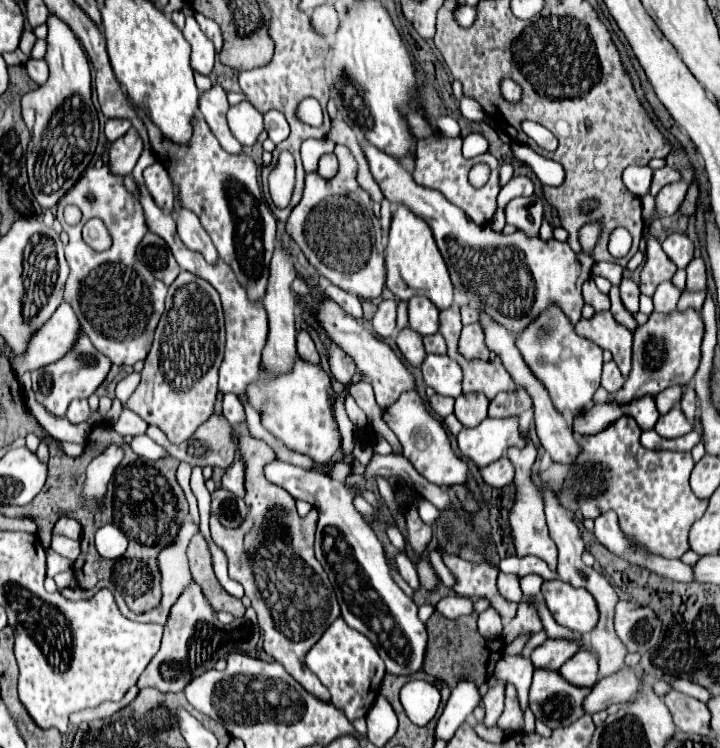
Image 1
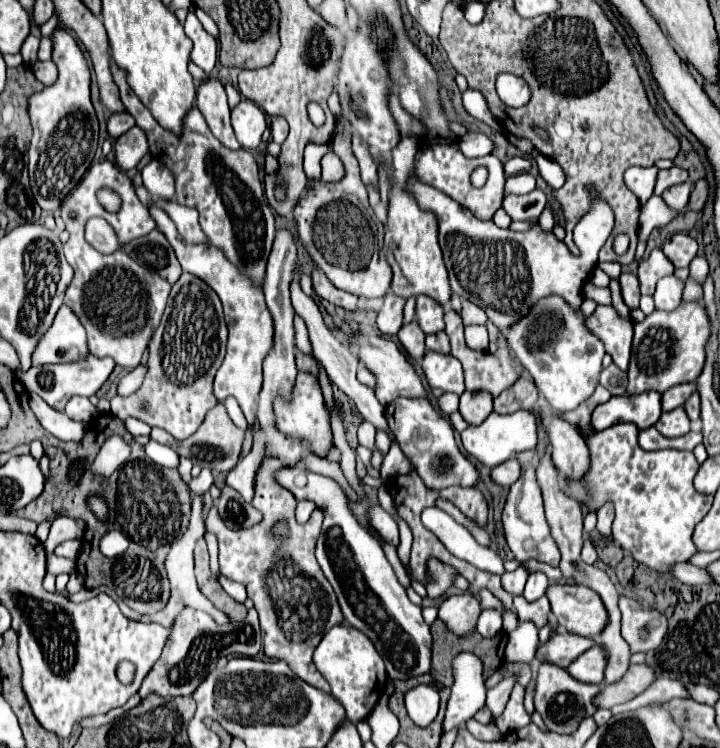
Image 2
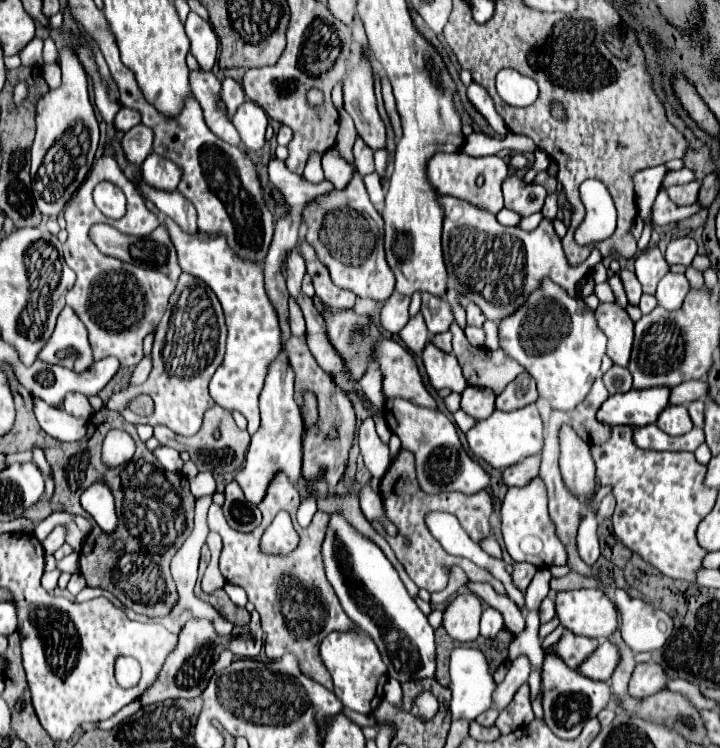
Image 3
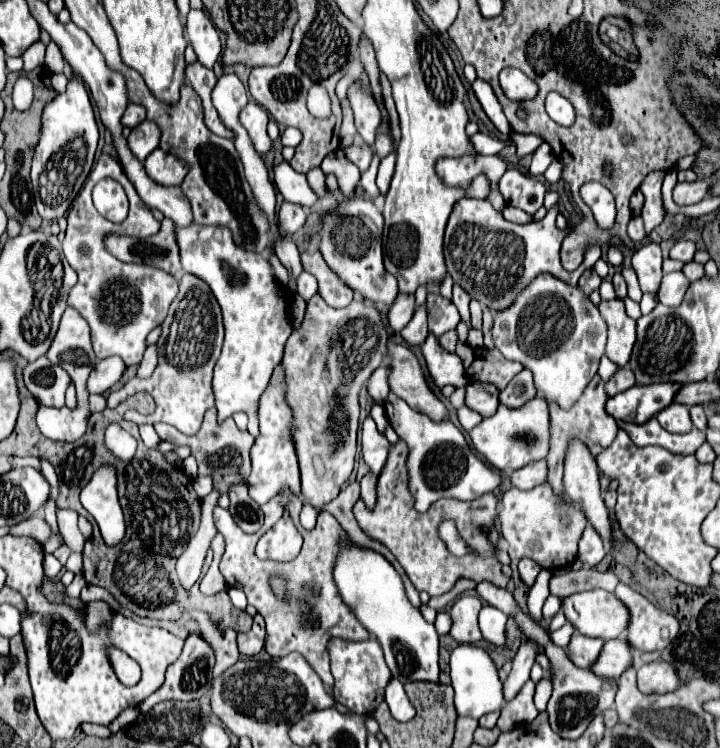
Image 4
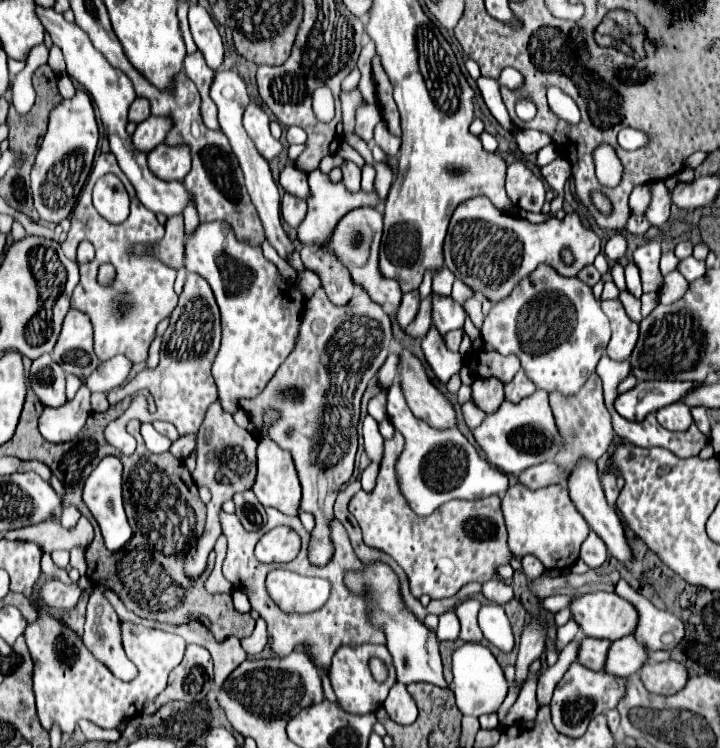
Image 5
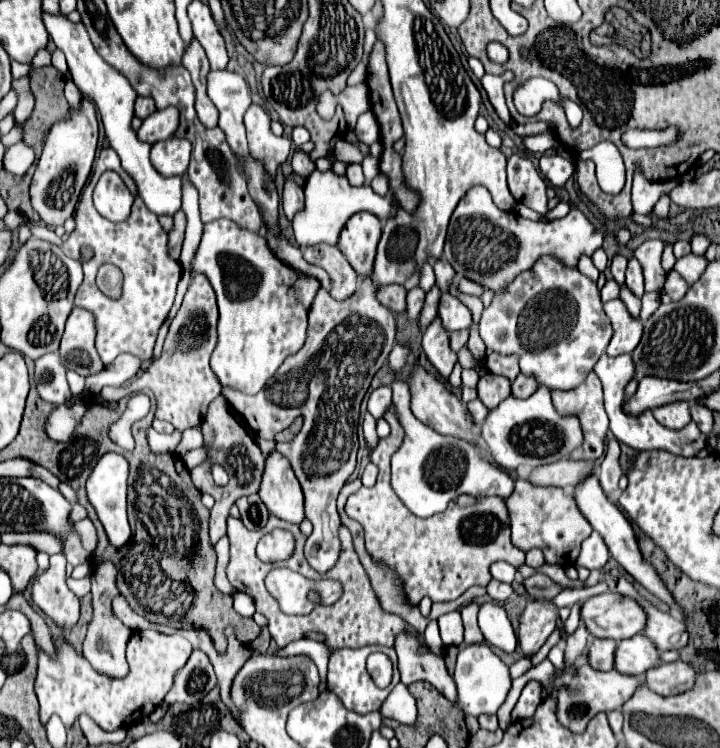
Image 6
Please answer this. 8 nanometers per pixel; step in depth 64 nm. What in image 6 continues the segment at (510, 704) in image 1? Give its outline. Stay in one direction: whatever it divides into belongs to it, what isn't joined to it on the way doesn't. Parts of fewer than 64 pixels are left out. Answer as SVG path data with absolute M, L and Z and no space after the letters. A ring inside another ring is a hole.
M530 680L524 686L524 690L522 690L522 694L512 710L512 720L522 720L522 718L532 716L540 702L542 702L542 684L536 680Z

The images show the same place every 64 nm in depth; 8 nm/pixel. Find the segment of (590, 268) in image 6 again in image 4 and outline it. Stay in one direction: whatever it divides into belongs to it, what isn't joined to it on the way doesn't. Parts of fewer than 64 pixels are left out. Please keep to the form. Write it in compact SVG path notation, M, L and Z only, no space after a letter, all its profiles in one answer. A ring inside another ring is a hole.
M593 268L586 270L578 281L580 289L588 296L599 288L602 279L597 275Z

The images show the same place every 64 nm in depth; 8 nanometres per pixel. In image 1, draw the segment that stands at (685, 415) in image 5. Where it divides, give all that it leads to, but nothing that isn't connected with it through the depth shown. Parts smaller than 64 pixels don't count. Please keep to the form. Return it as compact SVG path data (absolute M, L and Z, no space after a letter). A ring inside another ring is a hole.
M674 406L668 414L658 418L654 430L662 438L680 438L692 430L692 424L686 420L684 412L680 412L680 406Z

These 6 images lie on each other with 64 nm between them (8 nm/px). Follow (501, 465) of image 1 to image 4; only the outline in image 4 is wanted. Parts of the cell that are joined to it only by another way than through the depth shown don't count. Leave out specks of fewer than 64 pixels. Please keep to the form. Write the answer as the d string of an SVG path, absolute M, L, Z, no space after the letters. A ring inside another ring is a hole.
M540 460L536 464L528 464L516 472L512 472L512 484L520 490L530 490L548 482L548 464Z

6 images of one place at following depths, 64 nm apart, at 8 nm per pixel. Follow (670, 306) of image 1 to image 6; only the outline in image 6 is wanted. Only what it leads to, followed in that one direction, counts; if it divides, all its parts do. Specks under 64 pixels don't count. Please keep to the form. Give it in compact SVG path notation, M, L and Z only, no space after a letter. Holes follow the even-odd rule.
M670 270L666 276L666 284L662 288L662 302L664 304L678 302L678 300L682 300L682 296L686 292L688 292L688 282L676 270Z

